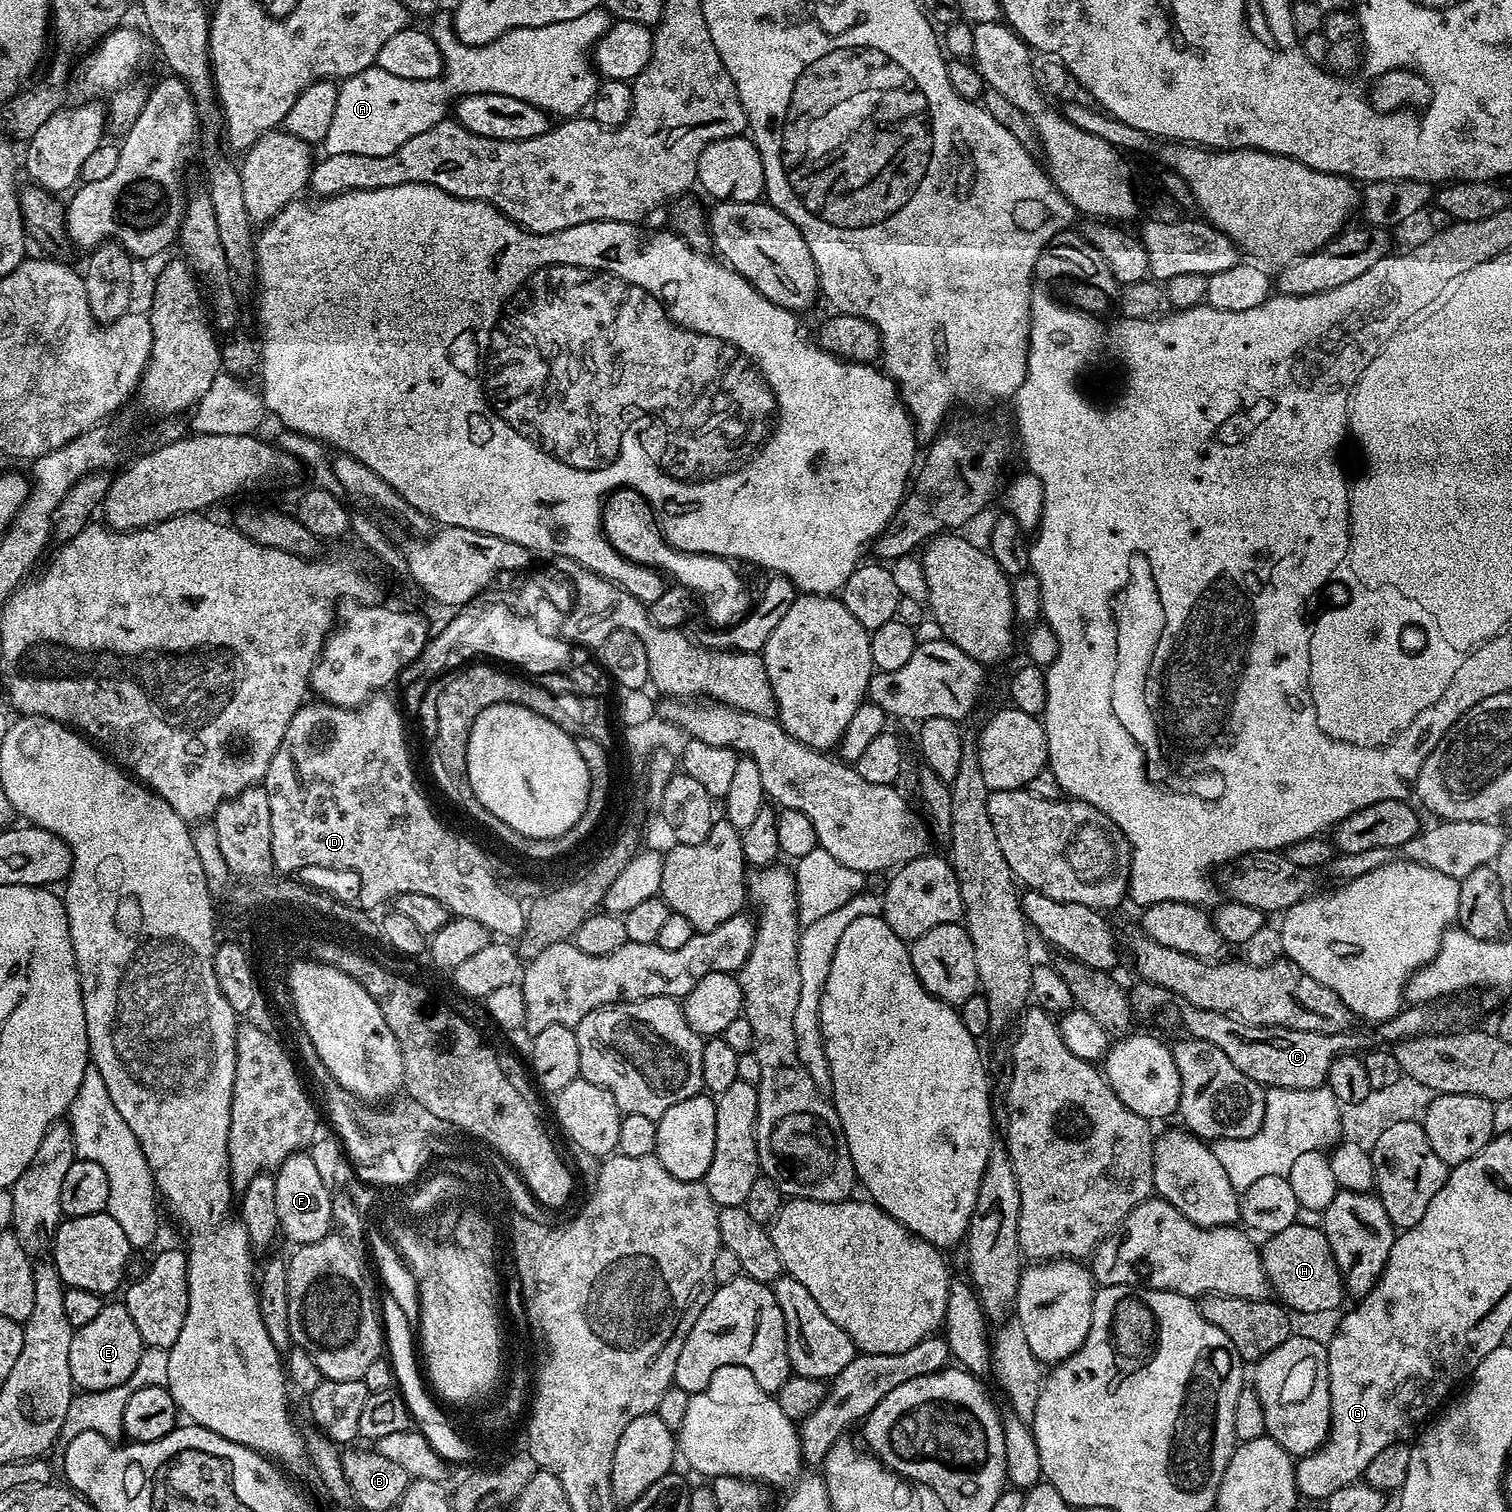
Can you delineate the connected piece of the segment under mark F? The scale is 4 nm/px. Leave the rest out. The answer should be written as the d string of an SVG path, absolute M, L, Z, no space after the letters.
M307 1151L295 1152L290 1158L283 1160L275 1173L276 1209L278 1210L279 1231L293 1240L293 1245L318 1242L323 1236L333 1231L331 1218L331 1200L333 1193L322 1182L314 1159Z

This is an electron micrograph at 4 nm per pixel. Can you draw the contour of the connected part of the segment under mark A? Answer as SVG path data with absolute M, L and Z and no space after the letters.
M603 7L566 22L511 28L497 40L479 46L463 44L455 31L444 24L434 29L436 45L444 59L444 71L439 78L407 80L373 66L347 77L339 85L338 110L334 110L330 134L326 134L322 145L327 155L394 154L402 142L410 142L414 134L422 134L422 130L430 130L430 126L445 119L444 111L449 111L457 98L479 92L522 98L522 102L530 102L560 118L575 117L591 105L598 76L590 53L610 27L610 17Z

